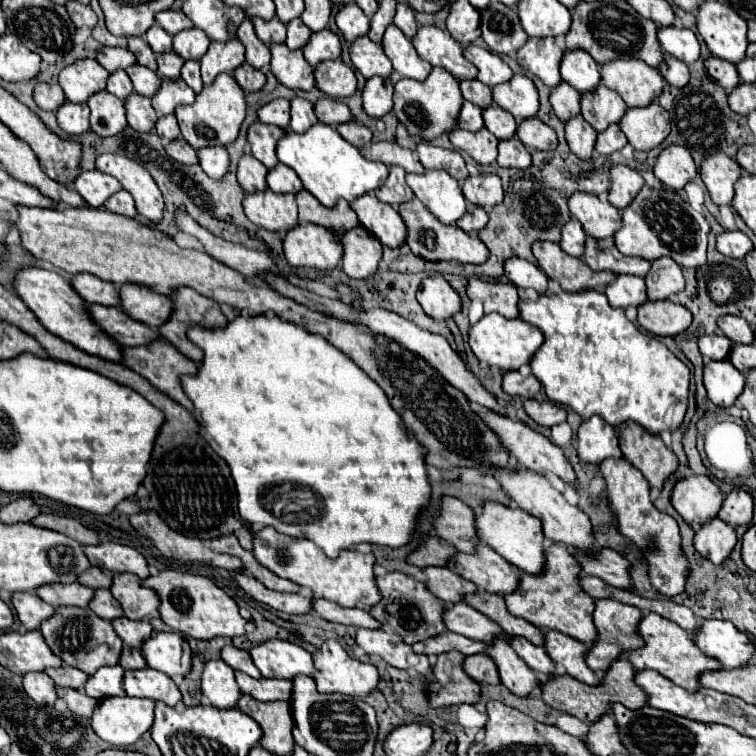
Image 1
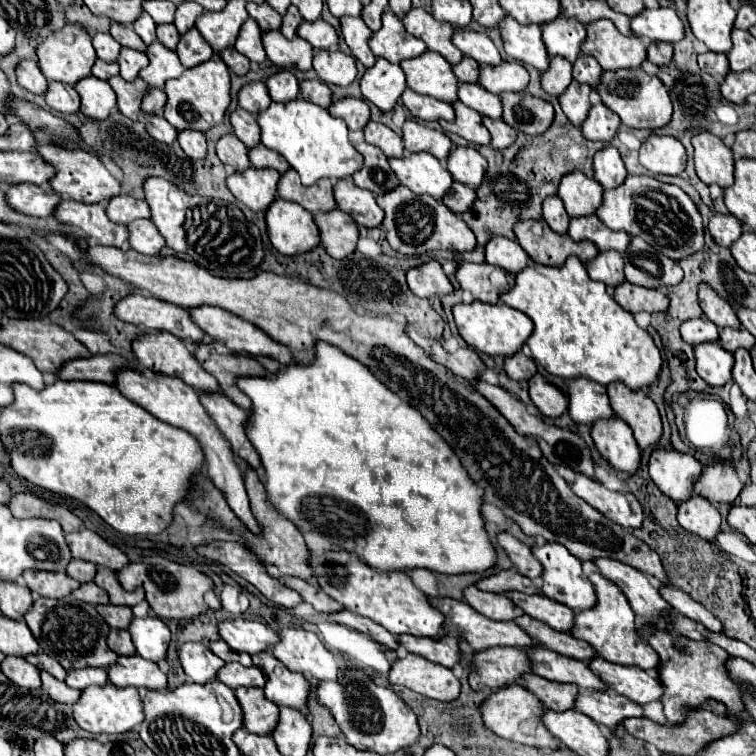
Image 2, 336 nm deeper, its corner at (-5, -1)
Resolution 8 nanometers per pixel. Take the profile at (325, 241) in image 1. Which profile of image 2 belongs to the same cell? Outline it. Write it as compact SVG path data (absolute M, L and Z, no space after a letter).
M275 199L265 213L267 233L273 247L283 255L303 255L321 243L313 215L301 205Z

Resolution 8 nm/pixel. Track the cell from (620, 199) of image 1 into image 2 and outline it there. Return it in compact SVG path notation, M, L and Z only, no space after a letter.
M603 147L595 155L593 169L595 169L595 179L603 185L603 189L619 187L619 183L623 183L623 179L627 177L625 163L615 147Z

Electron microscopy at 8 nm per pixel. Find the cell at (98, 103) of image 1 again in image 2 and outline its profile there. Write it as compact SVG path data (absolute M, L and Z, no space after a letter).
M93 75L81 79L75 89L81 95L81 113L95 121L107 119L111 109L117 105L115 91L111 91L111 85L107 81L95 79Z

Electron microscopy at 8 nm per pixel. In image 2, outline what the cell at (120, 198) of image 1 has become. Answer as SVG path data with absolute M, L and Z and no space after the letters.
M135 219L127 225L129 245L143 255L157 255L165 245L165 239L159 235L157 227L149 219Z

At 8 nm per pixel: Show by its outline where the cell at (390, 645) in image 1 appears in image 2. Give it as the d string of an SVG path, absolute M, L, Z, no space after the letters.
M407 653L391 663L389 681L437 701L457 699L461 687L451 669L439 667L439 663L431 663L429 659L413 653Z

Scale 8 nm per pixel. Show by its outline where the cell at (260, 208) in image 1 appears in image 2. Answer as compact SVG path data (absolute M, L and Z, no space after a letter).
M247 169L243 173L233 173L227 177L229 191L251 211L265 213L269 205L277 199L279 173L275 169Z

